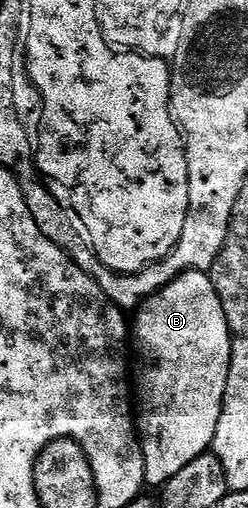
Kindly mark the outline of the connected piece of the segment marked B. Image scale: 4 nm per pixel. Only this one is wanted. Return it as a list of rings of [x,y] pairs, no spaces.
[[[185,270],[177,274],[160,292],[151,294],[133,315],[132,346],[134,342],[138,363],[132,366],[132,386],[136,391],[136,425],[146,465],[146,482],[150,486],[165,486],[184,464],[192,464],[196,456],[213,447],[224,388],[228,384],[231,341],[220,296],[216,296],[216,288],[205,270]]]

